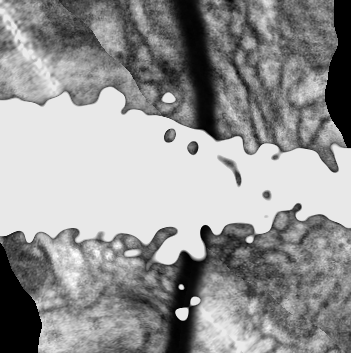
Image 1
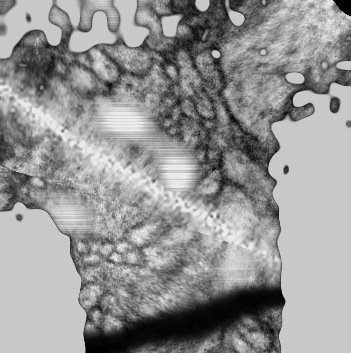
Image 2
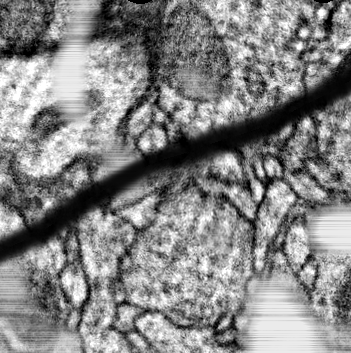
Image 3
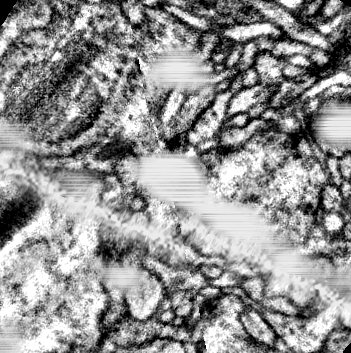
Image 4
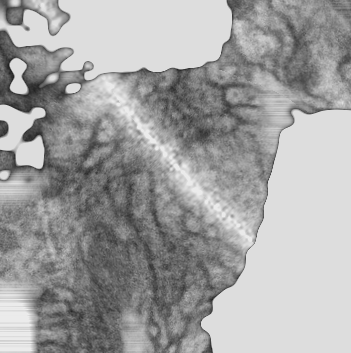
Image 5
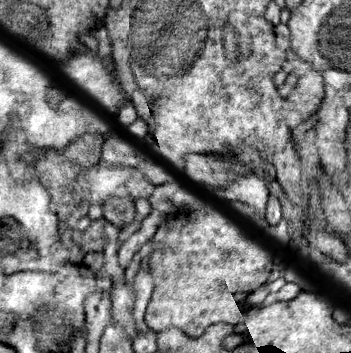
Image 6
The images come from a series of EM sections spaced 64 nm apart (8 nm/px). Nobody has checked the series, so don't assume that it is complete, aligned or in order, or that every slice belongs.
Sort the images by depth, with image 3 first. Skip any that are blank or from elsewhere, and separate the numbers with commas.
3, 6, 1, 4, 5, 2

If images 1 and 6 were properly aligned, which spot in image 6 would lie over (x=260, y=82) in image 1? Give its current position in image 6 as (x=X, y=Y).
(x=300, y=93)

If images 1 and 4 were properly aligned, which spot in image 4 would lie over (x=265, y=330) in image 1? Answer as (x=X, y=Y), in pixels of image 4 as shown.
(x=334, y=153)

